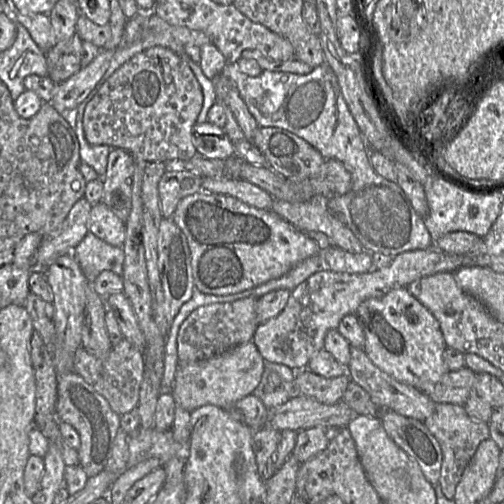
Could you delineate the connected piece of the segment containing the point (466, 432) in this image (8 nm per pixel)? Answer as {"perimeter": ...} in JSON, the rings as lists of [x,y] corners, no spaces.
{"perimeter":[[[451,403],[436,404],[433,414],[426,418],[423,423],[440,443],[442,464],[439,484],[445,497],[453,499],[457,484],[478,445],[490,437],[488,423],[472,419],[463,406]]]}

